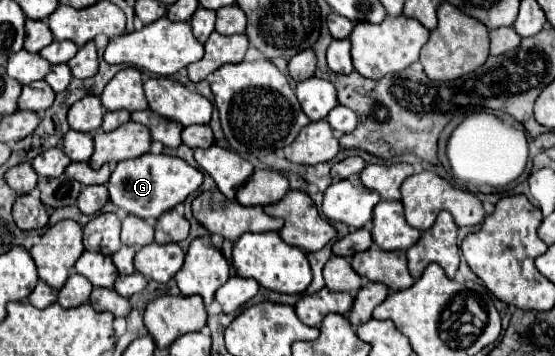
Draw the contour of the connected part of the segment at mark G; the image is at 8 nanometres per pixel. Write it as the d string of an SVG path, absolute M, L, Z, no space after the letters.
M145 153L141 157L117 163L117 167L111 173L111 179L107 181L107 189L111 201L117 207L145 221L155 221L165 211L171 211L177 203L183 203L193 191L199 189L201 183L203 183L203 173L187 165L183 159L165 153L161 155Z

